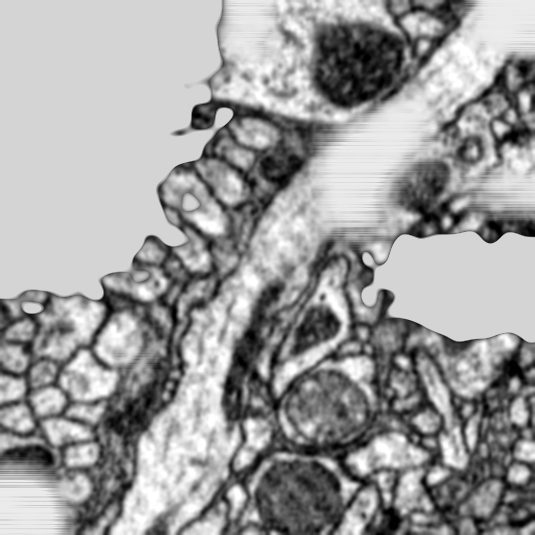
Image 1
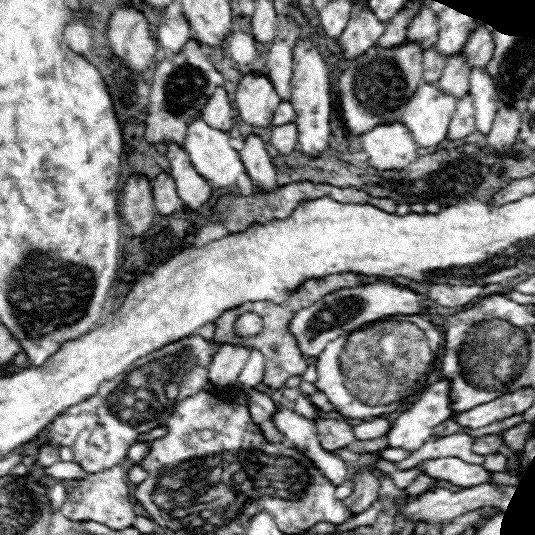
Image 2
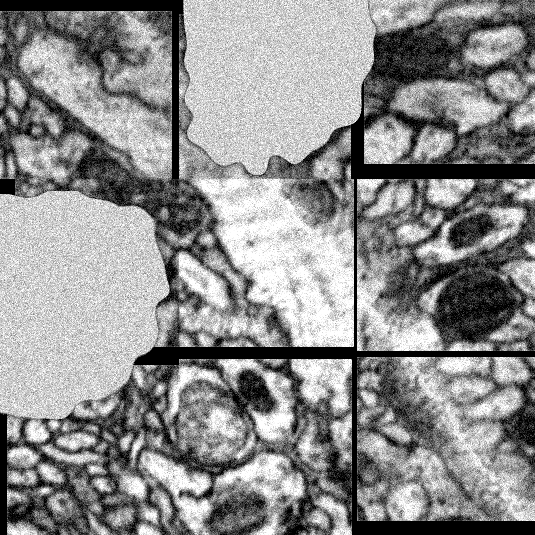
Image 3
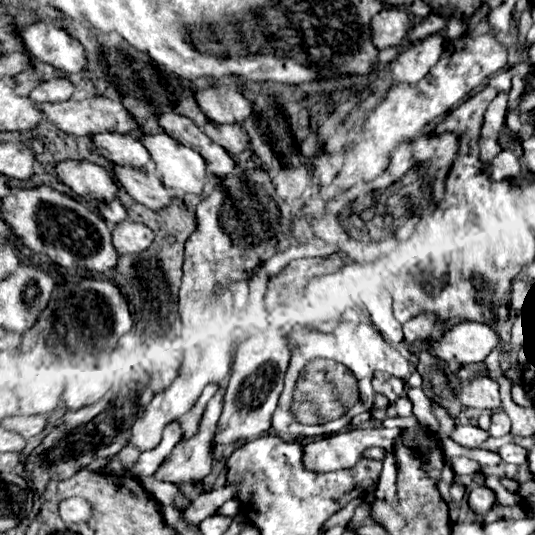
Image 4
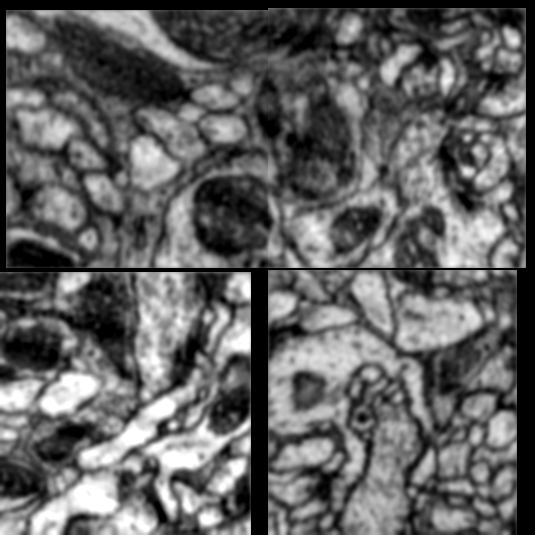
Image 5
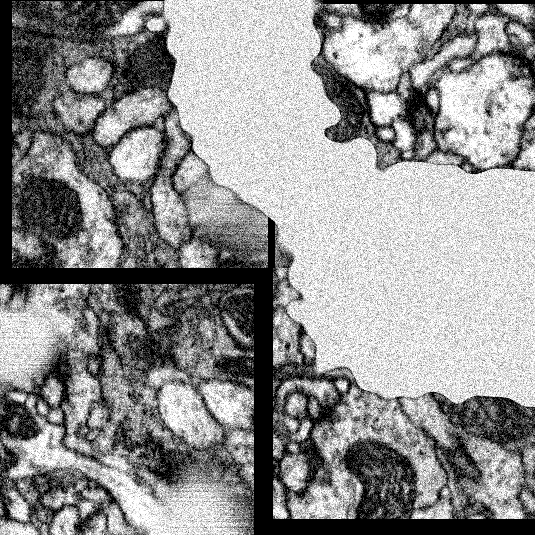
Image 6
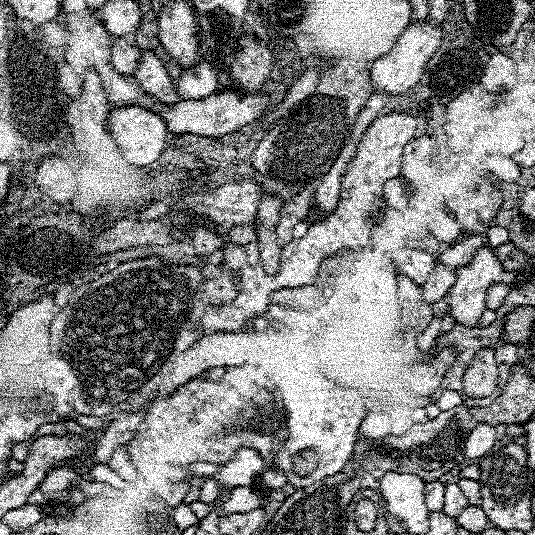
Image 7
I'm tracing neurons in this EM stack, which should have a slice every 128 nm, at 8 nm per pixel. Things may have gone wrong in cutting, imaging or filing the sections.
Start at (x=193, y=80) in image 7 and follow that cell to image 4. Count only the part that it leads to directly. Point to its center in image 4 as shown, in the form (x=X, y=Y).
(x=112, y=212)

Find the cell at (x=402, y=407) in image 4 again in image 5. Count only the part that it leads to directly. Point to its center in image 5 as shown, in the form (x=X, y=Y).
(x=367, y=395)

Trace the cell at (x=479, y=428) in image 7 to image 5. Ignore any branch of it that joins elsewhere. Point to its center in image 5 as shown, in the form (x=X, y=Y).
(x=426, y=467)

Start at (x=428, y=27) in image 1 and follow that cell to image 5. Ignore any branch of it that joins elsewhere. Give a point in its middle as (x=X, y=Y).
(x=350, y=30)

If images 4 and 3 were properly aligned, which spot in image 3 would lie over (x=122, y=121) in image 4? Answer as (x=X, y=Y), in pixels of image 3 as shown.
(x=441, y=105)

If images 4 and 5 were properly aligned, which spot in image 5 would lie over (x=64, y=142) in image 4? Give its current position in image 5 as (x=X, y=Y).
(x=54, y=169)

